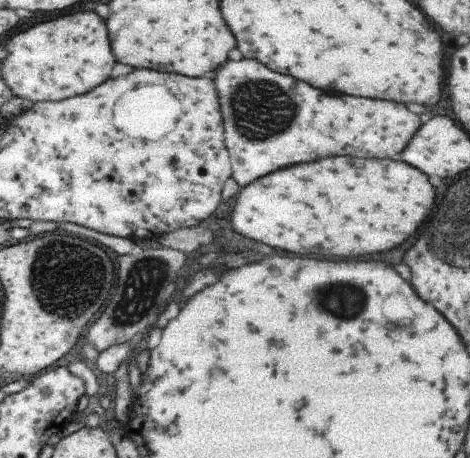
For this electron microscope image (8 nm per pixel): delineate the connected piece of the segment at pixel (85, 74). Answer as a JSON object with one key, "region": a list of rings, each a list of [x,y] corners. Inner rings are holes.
{"region":[[[75,12],[40,22],[8,41],[5,48],[9,50],[9,56],[3,60],[1,78],[17,97],[33,103],[87,94],[110,80],[118,63],[111,48],[107,22],[97,12]]]}

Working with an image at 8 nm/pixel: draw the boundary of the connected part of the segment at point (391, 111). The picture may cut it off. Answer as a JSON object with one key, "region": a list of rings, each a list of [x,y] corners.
{"region":[[[254,59],[229,60],[229,64],[219,70],[217,84],[223,96],[226,146],[234,169],[232,178],[240,187],[252,184],[279,168],[289,168],[293,164],[311,162],[325,156],[395,158],[421,124],[419,116],[409,112],[403,104],[321,92],[305,82],[299,82],[293,76],[273,72],[268,66]]]}

